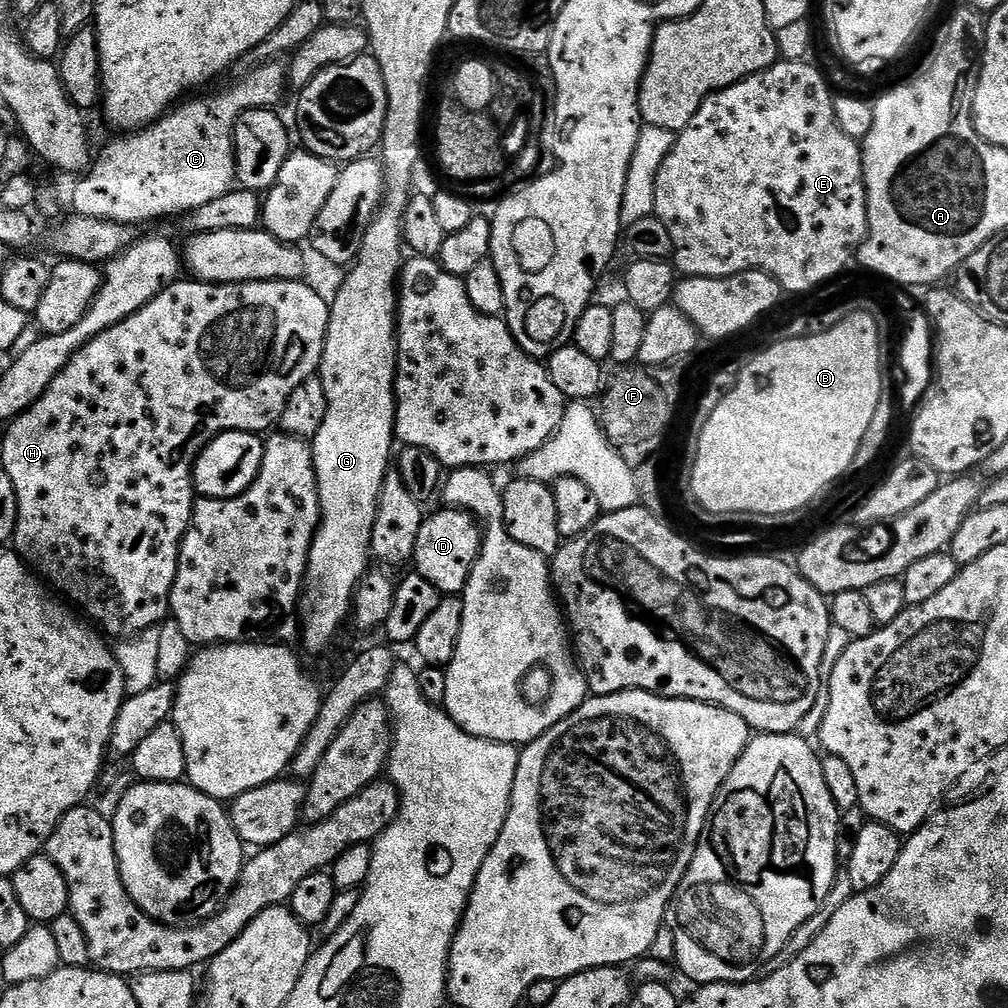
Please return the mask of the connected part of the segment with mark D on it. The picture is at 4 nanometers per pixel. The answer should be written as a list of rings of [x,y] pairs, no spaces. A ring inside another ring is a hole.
[[[445,507],[444,512],[436,512],[427,517],[418,530],[415,571],[426,582],[430,582],[442,594],[460,594],[468,587],[468,575],[480,557],[482,528],[475,516],[458,508]]]

